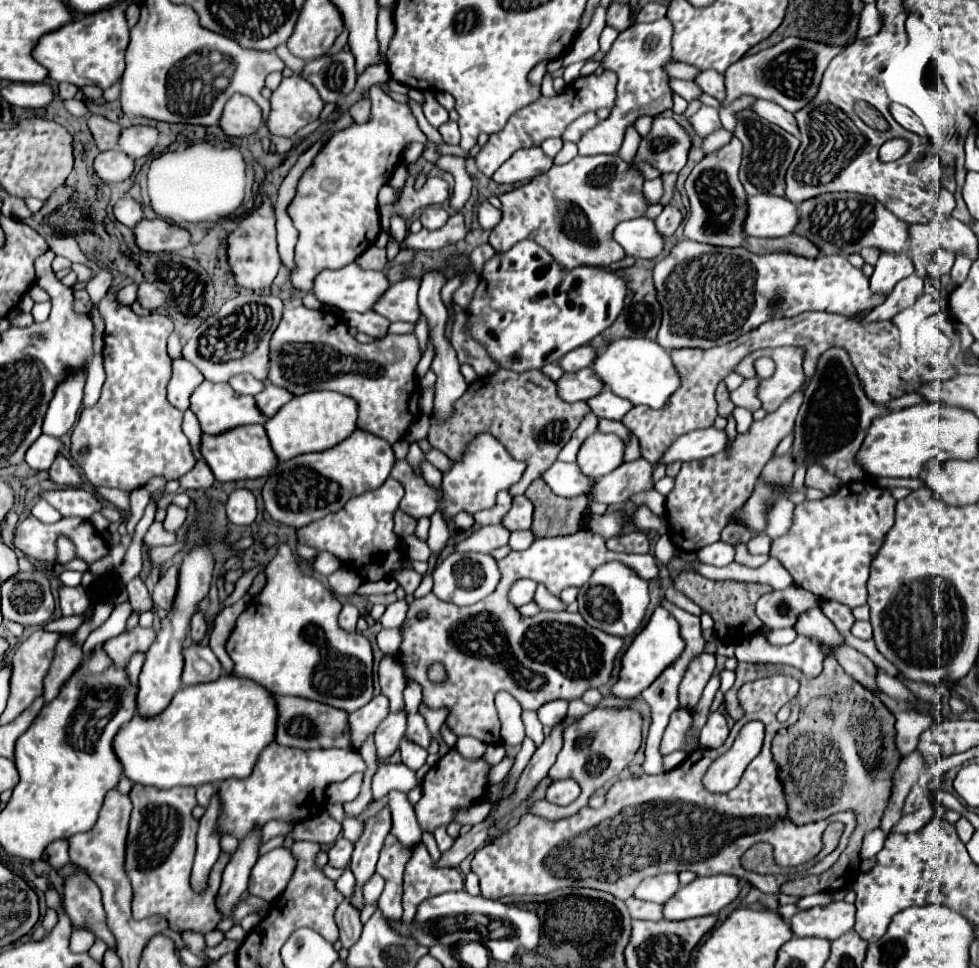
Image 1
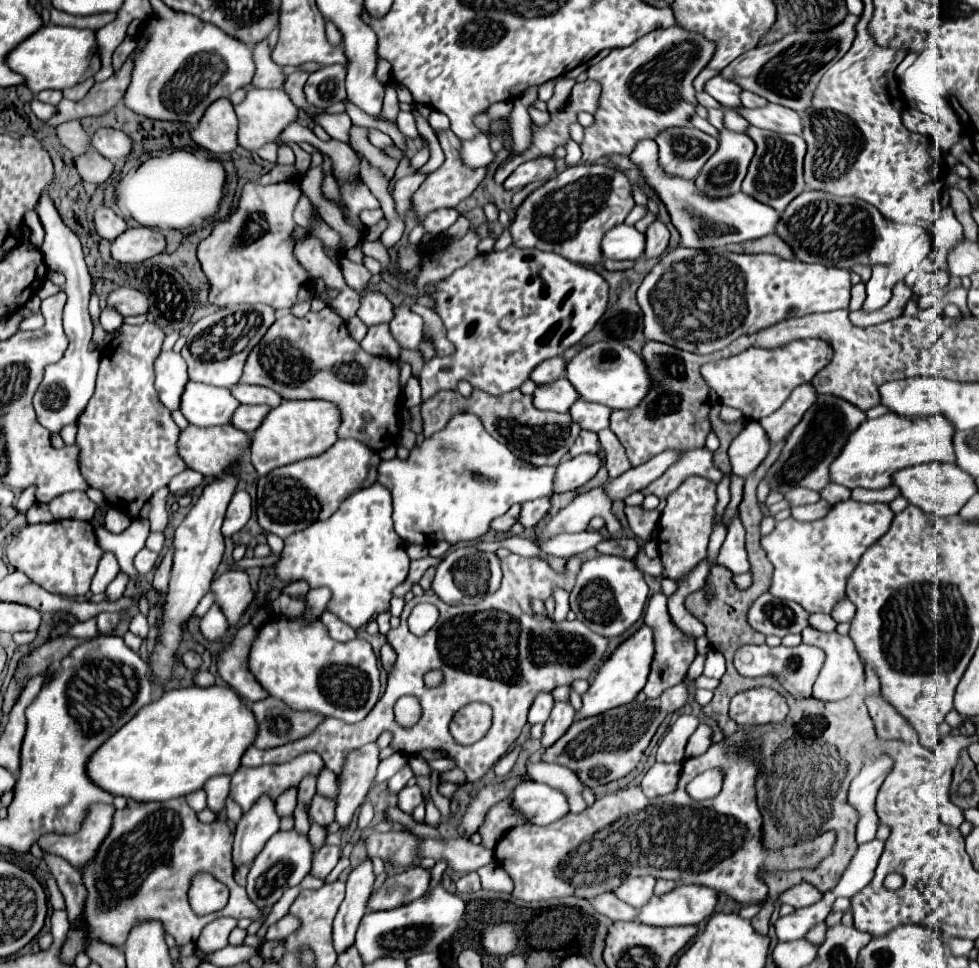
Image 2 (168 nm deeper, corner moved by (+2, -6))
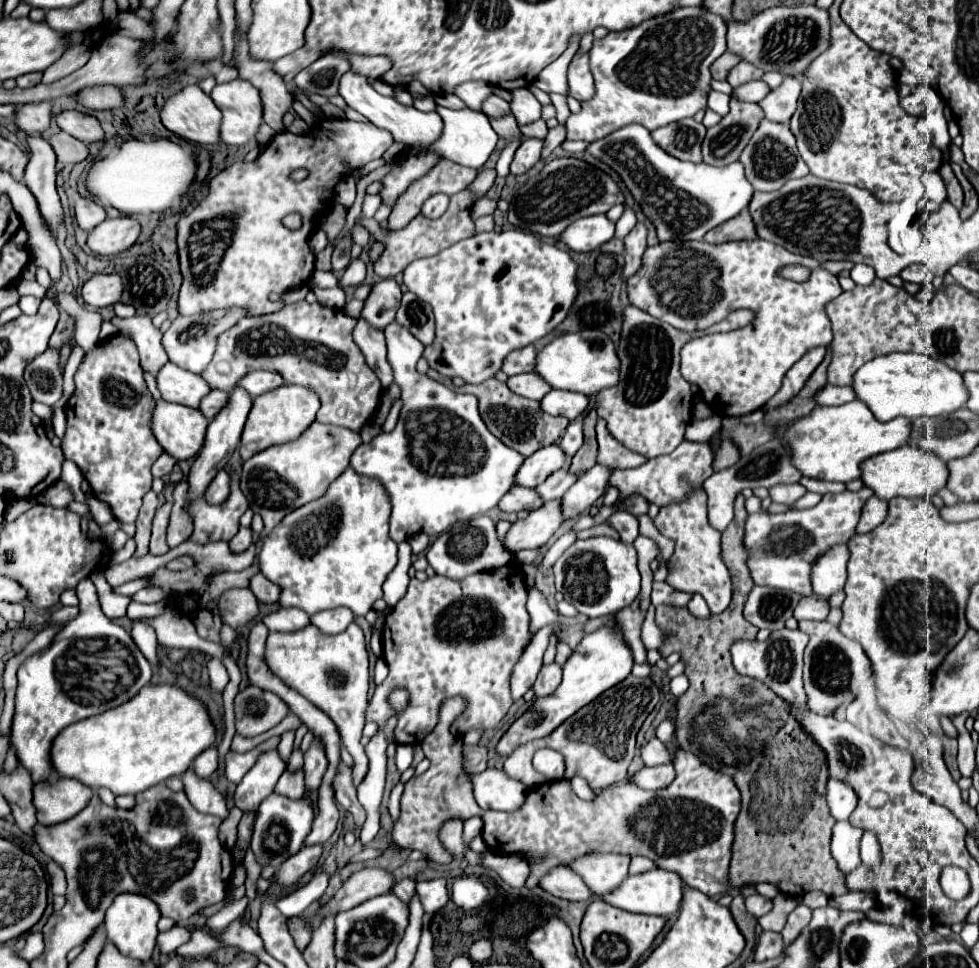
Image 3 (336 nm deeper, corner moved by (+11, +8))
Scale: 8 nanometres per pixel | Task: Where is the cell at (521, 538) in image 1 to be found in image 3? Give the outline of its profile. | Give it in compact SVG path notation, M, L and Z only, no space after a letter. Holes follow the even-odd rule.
M615 512L615 514L607 520L607 524L619 532L621 542L625 542L625 544L633 544L635 538L639 536L637 518L631 516L631 514L627 514L627 512Z

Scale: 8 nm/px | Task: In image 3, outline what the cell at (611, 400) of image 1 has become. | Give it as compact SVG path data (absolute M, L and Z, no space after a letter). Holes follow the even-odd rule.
M551 390L541 400L541 406L547 414L553 414L553 416L561 414L561 416L567 416L569 420L575 420L587 410L589 396L579 392L567 392L567 390Z

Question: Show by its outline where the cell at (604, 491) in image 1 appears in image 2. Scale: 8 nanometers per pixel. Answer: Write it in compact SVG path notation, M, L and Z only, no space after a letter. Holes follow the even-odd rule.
M602 486L584 492L570 506L562 508L556 516L552 516L552 520L548 520L544 532L536 538L536 542L544 542L562 532L570 532L570 534L584 532L594 516L602 516L606 520L608 532L614 536L620 530L620 522L612 516L610 508L612 508L612 500L608 500Z

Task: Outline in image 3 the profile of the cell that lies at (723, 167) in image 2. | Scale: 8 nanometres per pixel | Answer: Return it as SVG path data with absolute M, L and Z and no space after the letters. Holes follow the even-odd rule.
M731 98L729 114L707 130L703 140L703 162L711 166L729 166L737 162L761 118L763 110L757 104L745 104Z

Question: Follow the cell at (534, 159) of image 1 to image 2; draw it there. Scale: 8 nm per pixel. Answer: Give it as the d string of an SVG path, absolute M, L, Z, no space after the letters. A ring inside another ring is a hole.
M540 156L540 158L528 160L528 162L524 162L524 164L520 164L516 168L516 172L504 182L504 188L508 188L508 190L512 190L512 188L524 188L530 182L544 180L554 170L556 170L554 168L554 160L548 158L548 156Z

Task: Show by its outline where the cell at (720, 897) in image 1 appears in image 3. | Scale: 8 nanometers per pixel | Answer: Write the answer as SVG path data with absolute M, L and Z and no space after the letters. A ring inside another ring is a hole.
M653 868L645 874L629 876L619 890L613 890L611 894L605 894L603 900L615 908L635 912L635 914L653 914L653 916L671 916L679 912L679 904L683 900L683 880L679 874L663 870L663 868Z

